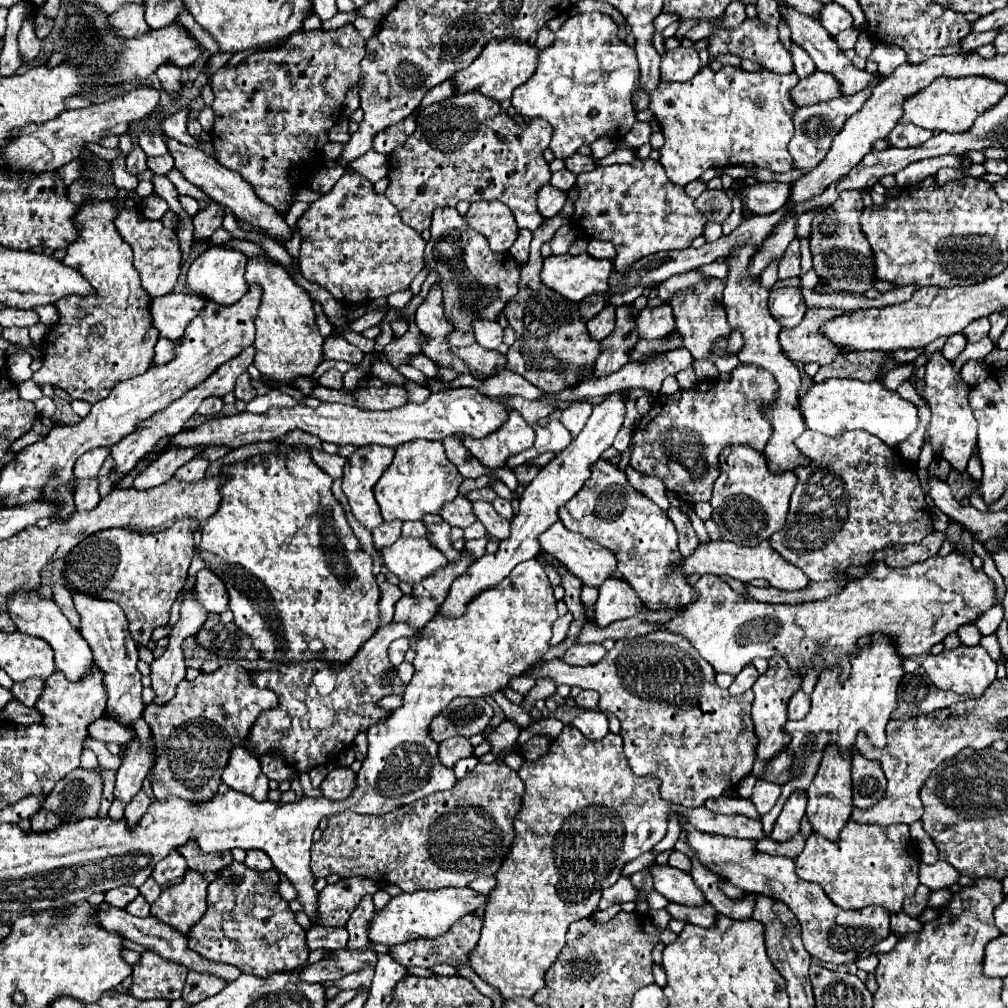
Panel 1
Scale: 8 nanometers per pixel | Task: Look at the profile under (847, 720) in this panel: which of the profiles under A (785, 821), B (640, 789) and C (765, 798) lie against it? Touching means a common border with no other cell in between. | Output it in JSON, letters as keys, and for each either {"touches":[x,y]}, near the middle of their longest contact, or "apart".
{"A":{"touches":[783,806]},"B":{"touches":[762,827]},"C":{"touches":[775,802]}}

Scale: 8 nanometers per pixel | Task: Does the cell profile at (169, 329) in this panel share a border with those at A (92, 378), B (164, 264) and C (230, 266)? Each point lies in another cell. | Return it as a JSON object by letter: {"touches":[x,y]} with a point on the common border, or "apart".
{"A":{"touches":[151,318]},"B":{"touches":[161,295]},"C":{"touches":[200,295]}}

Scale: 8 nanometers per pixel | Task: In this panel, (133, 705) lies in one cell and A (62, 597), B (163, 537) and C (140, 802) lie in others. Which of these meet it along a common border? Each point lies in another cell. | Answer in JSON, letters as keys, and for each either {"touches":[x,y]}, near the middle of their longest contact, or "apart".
{"A":{"touches":[76,609]},"B":{"touches":[115,603]},"C":"apart"}

